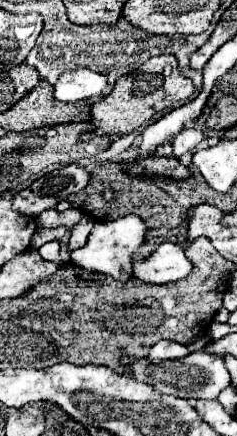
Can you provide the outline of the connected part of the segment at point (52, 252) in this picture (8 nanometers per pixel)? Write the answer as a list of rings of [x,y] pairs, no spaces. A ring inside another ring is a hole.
[[[51,241],[51,243],[45,243],[43,247],[39,247],[39,255],[45,259],[45,261],[53,261],[57,265],[61,265],[61,257],[59,257],[59,243],[57,241]]]

